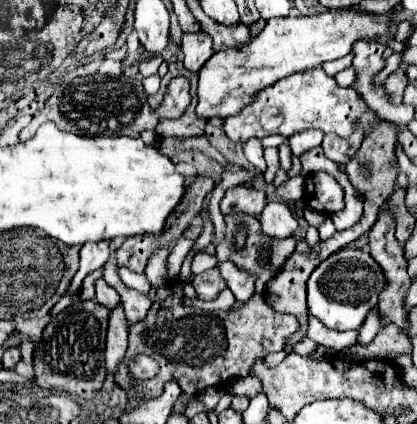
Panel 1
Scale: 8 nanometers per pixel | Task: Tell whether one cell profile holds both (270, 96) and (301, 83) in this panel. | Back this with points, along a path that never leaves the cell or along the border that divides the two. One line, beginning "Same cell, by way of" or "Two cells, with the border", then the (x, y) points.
Same cell, by way of (277, 97)

